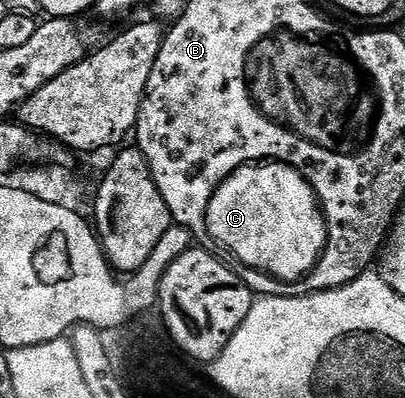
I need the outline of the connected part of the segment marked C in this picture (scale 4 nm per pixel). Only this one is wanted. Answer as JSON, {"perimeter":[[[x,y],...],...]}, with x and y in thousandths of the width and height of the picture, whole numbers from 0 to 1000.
{"perimeter":[[[615,399],[575,415],[575,425],[560,430],[521,475],[521,490],[501,525],[501,565],[511,585],[511,633],[556,651],[556,668],[570,681],[600,671],[640,696],[654,696],[669,711],[694,716],[699,726],[714,721],[753,726],[753,711],[768,706],[768,696],[793,666],[783,631],[798,601],[798,565],[788,555],[758,465],[709,425],[644,420],[640,405],[615,405]]]}

